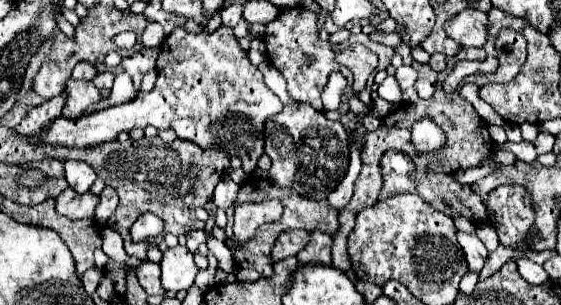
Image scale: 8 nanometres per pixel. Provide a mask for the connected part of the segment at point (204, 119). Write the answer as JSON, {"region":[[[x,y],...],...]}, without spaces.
{"region":[[[177,27],[161,45],[157,75],[151,93],[139,93],[135,101],[87,117],[59,117],[47,129],[37,133],[37,137],[45,143],[67,147],[93,147],[105,141],[115,141],[121,131],[131,131],[133,127],[173,127],[179,139],[189,139],[203,149],[225,149],[227,155],[243,159],[243,169],[247,173],[255,171],[257,159],[263,153],[263,123],[267,117],[279,113],[283,103],[265,85],[261,71],[249,63],[247,53],[239,47],[233,35],[233,29],[219,27],[211,35],[193,35]]]}

